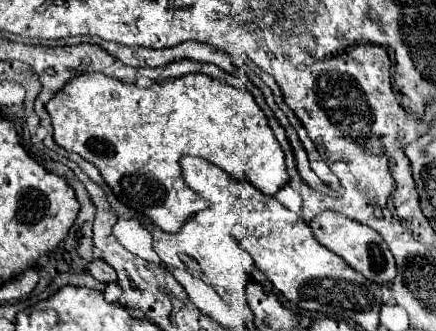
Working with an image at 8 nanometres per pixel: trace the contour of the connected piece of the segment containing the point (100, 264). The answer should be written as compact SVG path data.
M96 258L96 260L92 260L90 264L88 264L88 272L96 278L96 280L102 280L102 282L112 282L112 280L116 280L116 272L114 272L114 268L110 268L108 266L108 262L104 262L104 260L100 260L100 258Z

